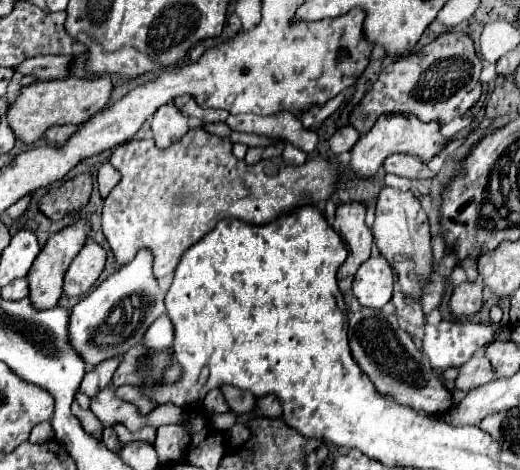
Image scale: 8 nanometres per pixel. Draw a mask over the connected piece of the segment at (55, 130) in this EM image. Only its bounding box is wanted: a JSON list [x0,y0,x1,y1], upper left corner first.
[44,126,78,144]

